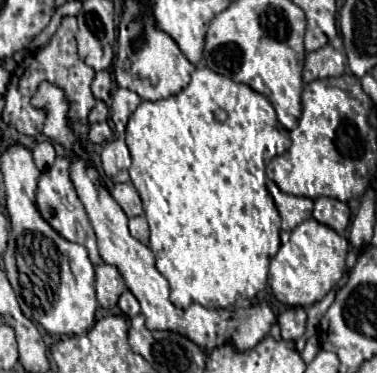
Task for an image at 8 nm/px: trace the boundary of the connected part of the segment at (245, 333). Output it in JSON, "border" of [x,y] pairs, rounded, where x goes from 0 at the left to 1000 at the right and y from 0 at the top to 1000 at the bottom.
{"border":[[[204,416],[204,426],[188,437],[188,480],[231,560],[236,592],[252,614],[257,657],[263,657],[263,678],[268,678],[273,700],[316,716],[316,727],[332,748],[332,764],[347,775],[347,786],[374,812],[374,839],[385,845],[390,882],[464,887],[464,893],[507,909],[517,925],[528,925],[549,946],[560,946],[576,930],[597,930],[597,925],[613,925],[623,941],[655,941],[655,936],[671,936],[703,903],[714,903],[719,877],[735,866],[735,845],[724,839],[724,828],[708,812],[660,812],[660,818],[607,823],[607,828],[549,828],[549,823],[517,812],[496,834],[469,828],[448,807],[448,759],[411,716],[406,673],[342,630],[337,576],[300,539],[289,512],[279,512],[263,496],[263,464],[252,453],[241,453],[236,437]]]}

